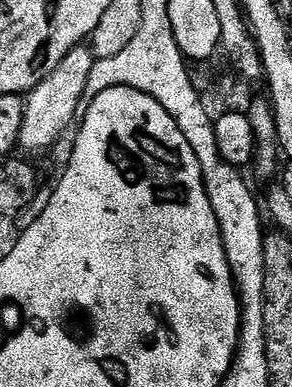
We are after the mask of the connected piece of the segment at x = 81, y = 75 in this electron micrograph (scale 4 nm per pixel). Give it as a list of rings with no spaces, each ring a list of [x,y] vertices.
[[[89,46],[72,48],[55,71],[25,96],[24,121],[18,138],[18,147],[21,150],[34,151],[33,153],[45,152],[47,150],[45,147],[52,146],[69,127],[72,127],[76,117],[76,104],[84,97],[88,73],[92,73],[94,60],[94,52]]]

